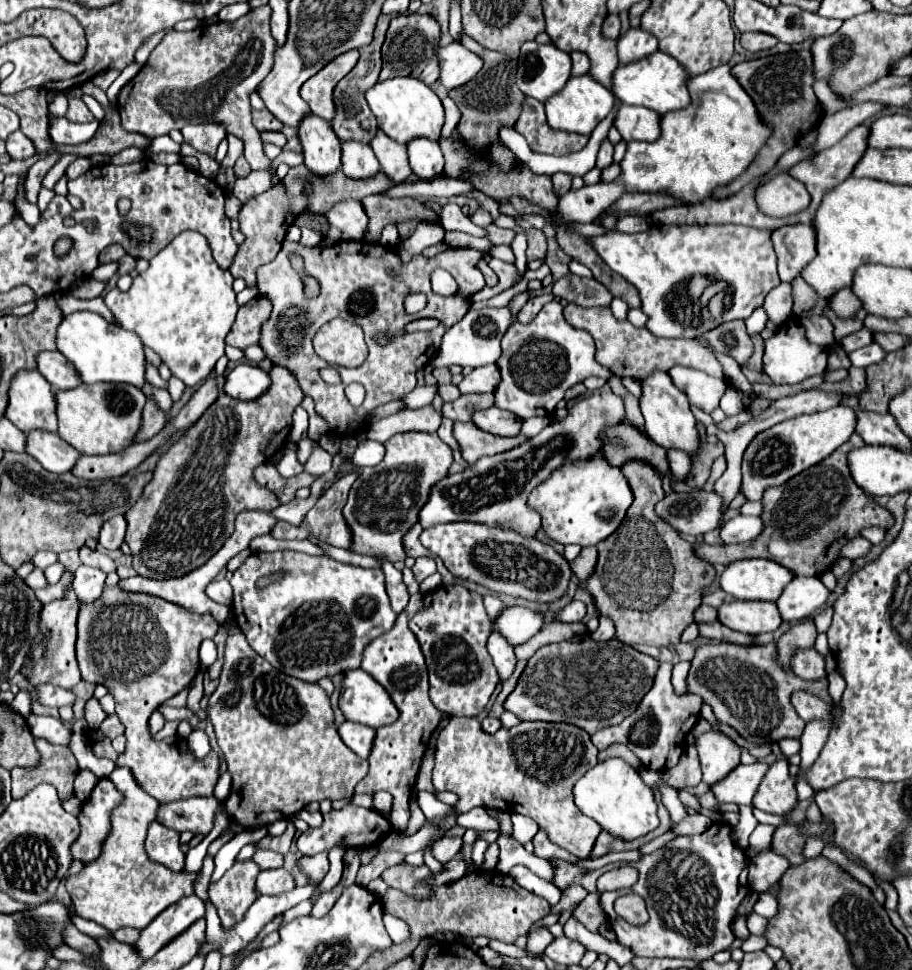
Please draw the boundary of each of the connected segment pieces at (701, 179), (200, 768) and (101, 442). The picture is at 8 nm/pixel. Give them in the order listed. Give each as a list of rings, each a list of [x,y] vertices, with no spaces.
[[[719,65],[703,75],[689,75],[687,77],[687,89],[691,95],[691,105],[689,109],[683,111],[673,111],[667,115],[661,115],[661,135],[657,141],[629,141],[627,143],[627,153],[621,161],[623,173],[619,179],[609,183],[609,187],[603,187],[603,183],[591,185],[591,187],[581,187],[581,189],[571,189],[567,191],[561,201],[559,201],[559,215],[565,221],[579,221],[579,223],[591,223],[597,219],[615,199],[619,199],[625,191],[627,193],[669,193],[685,203],[701,203],[707,199],[717,187],[731,183],[737,175],[741,175],[751,161],[755,159],[757,151],[765,145],[767,137],[771,135],[771,129],[759,121],[757,109],[751,101],[751,97],[743,91],[739,81],[731,75],[729,65]]]
[[[119,585],[115,587],[103,587],[103,593],[95,603],[83,603],[79,609],[79,621],[77,621],[77,661],[81,679],[87,683],[99,683],[105,685],[107,691],[113,695],[117,707],[117,715],[121,723],[125,725],[125,737],[127,747],[125,753],[119,755],[117,767],[131,767],[131,773],[135,775],[139,787],[153,795],[159,803],[169,803],[177,799],[187,797],[211,797],[213,789],[217,785],[217,769],[219,769],[219,755],[211,751],[205,759],[195,759],[189,751],[182,753],[177,745],[169,745],[163,741],[153,741],[149,735],[147,721],[151,713],[173,695],[187,689],[193,681],[193,677],[201,671],[199,663],[199,645],[203,639],[215,637],[219,623],[211,615],[193,615],[185,611],[183,607],[177,607],[175,603],[169,603],[165,599],[147,595],[147,593],[131,593],[123,591]]]
[[[81,383],[75,389],[57,391],[55,403],[59,437],[83,455],[107,455],[131,447],[133,435],[141,427],[145,395],[139,387],[131,387],[129,383]]]

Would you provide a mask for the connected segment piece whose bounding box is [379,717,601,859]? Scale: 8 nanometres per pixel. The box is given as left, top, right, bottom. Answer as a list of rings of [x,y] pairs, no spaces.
[[[451,717],[449,725],[437,737],[433,787],[435,791],[453,791],[459,797],[453,805],[453,813],[445,815],[438,825],[426,820],[411,837],[399,839],[399,835],[387,835],[379,849],[387,851],[397,847],[395,851],[415,853],[455,827],[461,813],[467,813],[473,807],[485,807],[527,815],[555,845],[567,849],[579,859],[589,859],[601,827],[575,807],[571,789],[589,765],[595,767],[597,753],[599,751],[591,743],[589,733],[569,723],[525,721],[489,735],[481,731],[479,721],[473,717]]]

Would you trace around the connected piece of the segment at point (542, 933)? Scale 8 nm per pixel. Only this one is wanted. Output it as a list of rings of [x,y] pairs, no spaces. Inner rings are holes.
[[[537,927],[537,929],[529,931],[529,935],[527,935],[527,951],[543,953],[545,947],[551,943],[551,939],[553,939],[553,935],[547,927]]]

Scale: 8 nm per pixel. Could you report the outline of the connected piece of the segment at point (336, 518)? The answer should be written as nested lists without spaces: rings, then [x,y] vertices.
[[[357,471],[341,477],[333,487],[329,487],[329,489],[319,497],[319,501],[317,501],[313,509],[305,515],[305,519],[303,519],[301,525],[289,525],[287,521],[279,521],[279,523],[275,525],[275,529],[271,531],[271,535],[273,535],[275,539],[307,539],[309,535],[313,535],[313,537],[317,537],[321,543],[329,543],[329,545],[333,545],[333,547],[349,549],[351,543],[353,543],[353,533],[351,533],[351,529],[349,529],[349,525],[347,525],[347,521],[345,521],[345,517],[343,517],[343,507],[345,507],[345,503],[347,503],[347,493],[349,493],[349,489],[351,489],[351,485],[355,483],[357,477],[359,477]]]

